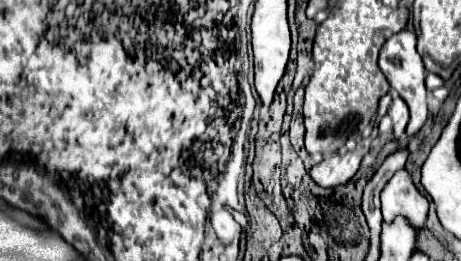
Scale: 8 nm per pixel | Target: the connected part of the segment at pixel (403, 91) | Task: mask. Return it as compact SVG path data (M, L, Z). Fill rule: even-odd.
M401 30L401 32L391 36L383 44L381 54L379 54L379 68L383 70L383 74L389 80L391 88L397 90L397 94L409 106L409 112L411 112L411 120L407 124L407 134L409 136L415 136L421 130L421 126L427 122L427 116L429 116L429 110L427 110L427 88L425 88L425 68L423 68L423 60L421 60L421 56L419 56L415 46L417 46L415 32Z

